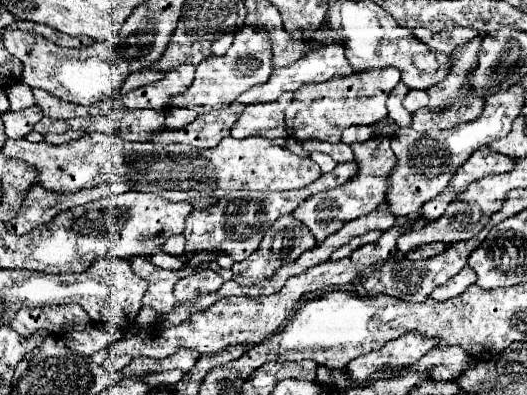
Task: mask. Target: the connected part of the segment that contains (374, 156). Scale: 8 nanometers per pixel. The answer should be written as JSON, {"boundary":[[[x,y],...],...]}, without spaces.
{"boundary":[[[372,137],[364,143],[352,145],[354,159],[358,163],[358,175],[354,175],[350,181],[346,181],[340,187],[334,187],[330,191],[322,191],[318,195],[308,197],[292,215],[302,221],[310,233],[316,237],[316,241],[324,241],[328,235],[336,233],[342,229],[344,223],[350,219],[356,219],[360,215],[376,211],[382,203],[386,203],[386,193],[390,189],[390,173],[396,167],[396,155],[390,149],[390,139],[388,137]]]}

